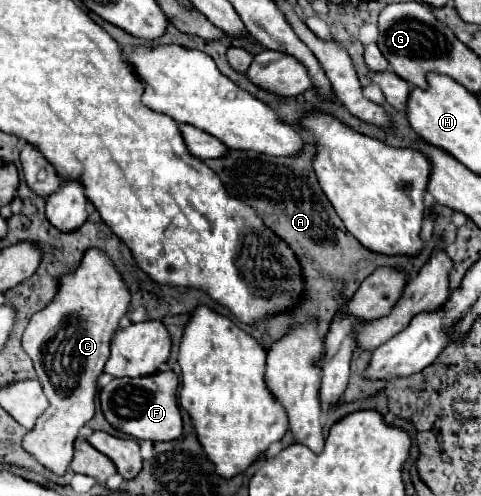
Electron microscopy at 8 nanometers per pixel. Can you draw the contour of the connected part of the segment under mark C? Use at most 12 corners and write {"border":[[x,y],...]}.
{"border":[[88,250],[22,348],[50,406],[22,448],[56,476],[94,416],[130,292]]}

